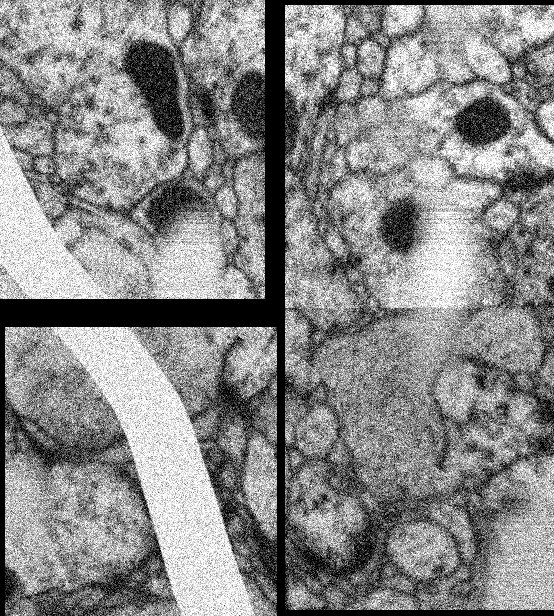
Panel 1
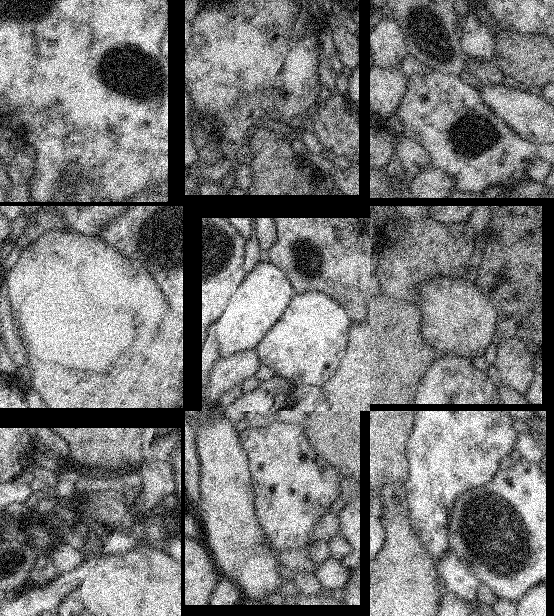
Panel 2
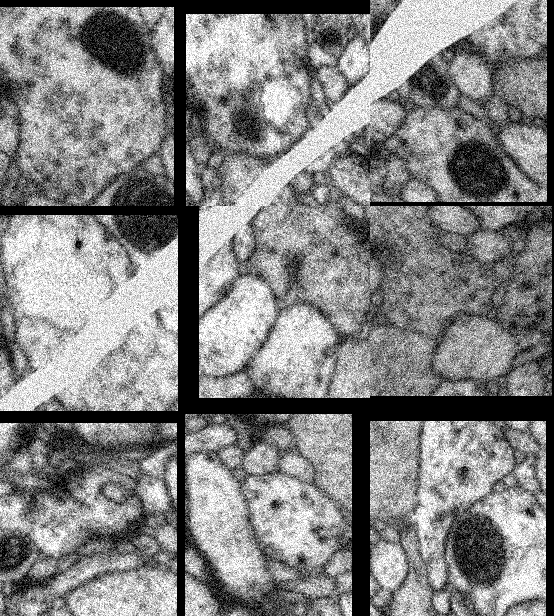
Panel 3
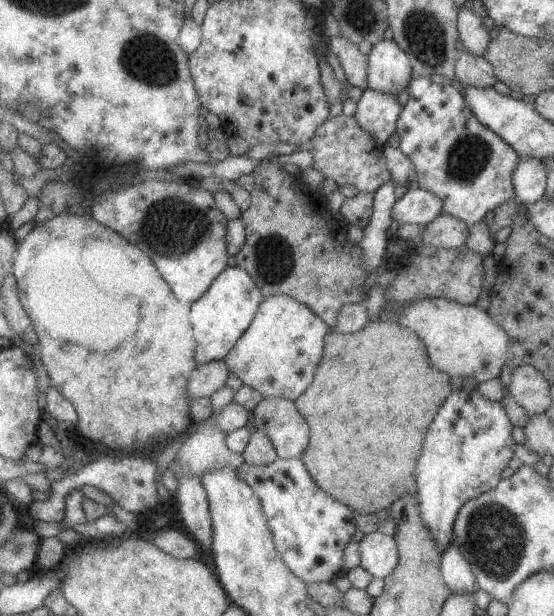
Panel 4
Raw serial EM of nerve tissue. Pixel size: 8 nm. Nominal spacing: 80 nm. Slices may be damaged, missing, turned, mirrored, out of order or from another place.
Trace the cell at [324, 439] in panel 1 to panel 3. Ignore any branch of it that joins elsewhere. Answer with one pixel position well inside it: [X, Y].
[260, 461]

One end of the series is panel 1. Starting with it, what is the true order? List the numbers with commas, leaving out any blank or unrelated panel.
1, 3, 2, 4

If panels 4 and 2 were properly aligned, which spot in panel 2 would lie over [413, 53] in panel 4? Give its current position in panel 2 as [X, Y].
[414, 40]

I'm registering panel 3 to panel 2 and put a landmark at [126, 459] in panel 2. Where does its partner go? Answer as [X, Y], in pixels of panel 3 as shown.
[130, 445]

